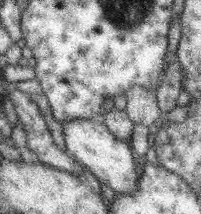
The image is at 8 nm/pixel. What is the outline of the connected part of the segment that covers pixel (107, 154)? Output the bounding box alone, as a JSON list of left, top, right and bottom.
[62,118,141,195]

